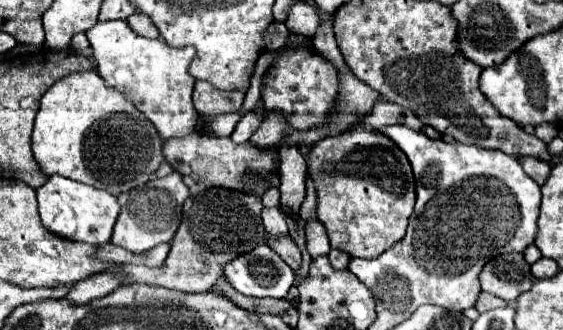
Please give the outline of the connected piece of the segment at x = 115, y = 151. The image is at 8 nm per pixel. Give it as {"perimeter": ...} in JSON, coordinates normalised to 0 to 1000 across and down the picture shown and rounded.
{"perimeter":[[[147,215],[119,227],[119,239],[101,245],[73,300],[73,324],[62,355],[59,385],[59,470],[80,530],[108,530],[162,567],[183,573],[197,591],[211,591],[240,573],[275,536],[279,506],[290,494],[286,470],[290,421],[282,415],[272,373],[236,324],[211,276],[187,258],[187,245],[169,215]]]}

